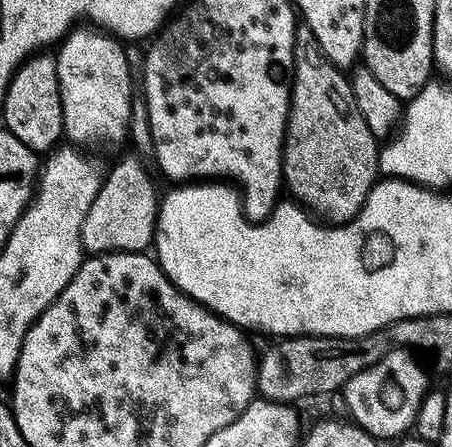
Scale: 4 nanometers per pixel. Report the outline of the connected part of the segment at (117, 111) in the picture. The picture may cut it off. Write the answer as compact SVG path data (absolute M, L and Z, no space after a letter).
M98 27L79 28L72 28L67 36L58 42L59 53L54 54L66 140L79 147L95 145L98 141L103 145L126 142L133 100L133 66L127 58L124 42Z

